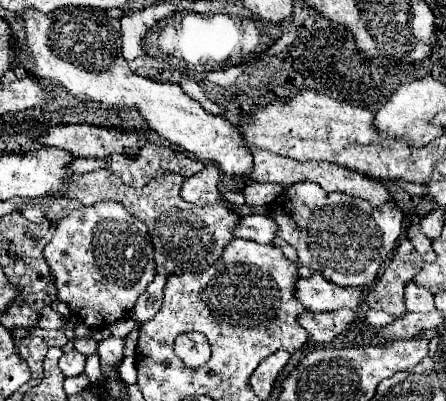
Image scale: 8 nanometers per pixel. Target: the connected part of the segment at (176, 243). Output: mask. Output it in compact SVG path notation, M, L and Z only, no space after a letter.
M98 170L98 172L90 172L90 174L72 174L72 192L60 192L60 198L74 198L80 200L84 206L90 206L98 200L118 200L126 206L126 210L130 214L134 214L136 218L140 218L152 236L152 244L156 248L156 270L158 274L182 274L184 270L188 272L202 272L208 264L212 264L214 260L220 258L222 248L234 238L232 230L234 226L240 222L240 216L234 210L228 210L224 206L194 206L188 204L180 198L180 188L182 188L184 178L178 174L168 174L164 178L158 180L150 180L144 188L130 188L126 184L122 184L122 180L112 174L110 170Z

